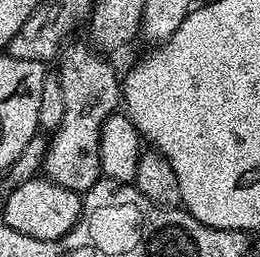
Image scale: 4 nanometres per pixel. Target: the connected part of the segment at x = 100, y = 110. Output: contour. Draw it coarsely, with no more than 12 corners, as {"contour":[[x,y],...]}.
{"contour":[[89,42],[66,43],[55,75],[62,122],[43,168],[67,190],[102,179],[101,127],[123,100],[119,72]]}

